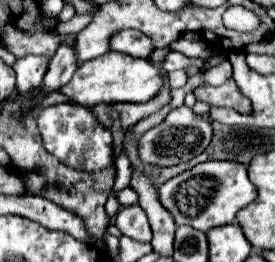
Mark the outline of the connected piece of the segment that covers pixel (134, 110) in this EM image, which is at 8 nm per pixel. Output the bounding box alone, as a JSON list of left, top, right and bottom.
[93,88,169,154]

